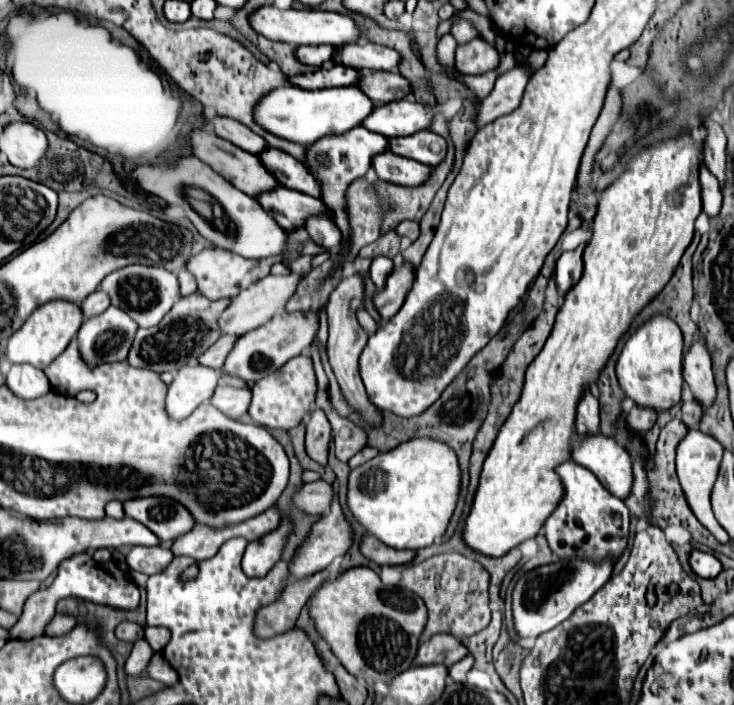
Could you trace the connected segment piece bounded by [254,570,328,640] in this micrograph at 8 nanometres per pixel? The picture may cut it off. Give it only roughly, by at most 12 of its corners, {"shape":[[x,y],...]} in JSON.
{"shape":[[322,570],[290,582],[256,612],[262,640],[292,630],[308,596],[326,578]]}

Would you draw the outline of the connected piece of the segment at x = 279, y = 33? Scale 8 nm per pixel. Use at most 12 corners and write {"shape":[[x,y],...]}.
{"shape":[[264,6],[252,28],[292,46],[360,40],[346,14]]}

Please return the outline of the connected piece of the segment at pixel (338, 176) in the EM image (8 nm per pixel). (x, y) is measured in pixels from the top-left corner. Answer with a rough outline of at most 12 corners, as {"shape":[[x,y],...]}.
{"shape":[[366,128],[326,136],[308,150],[308,170],[348,240],[344,188],[388,152]]}

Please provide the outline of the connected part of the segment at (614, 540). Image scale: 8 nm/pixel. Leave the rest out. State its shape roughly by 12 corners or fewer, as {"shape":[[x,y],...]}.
{"shape":[[554,468],[564,484],[544,524],[558,558],[618,558],[630,512],[588,468]]}

